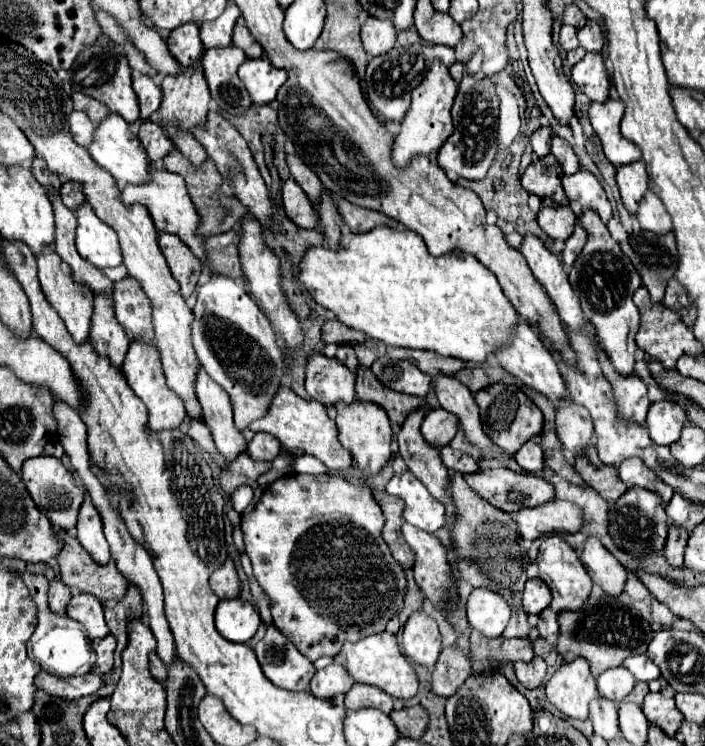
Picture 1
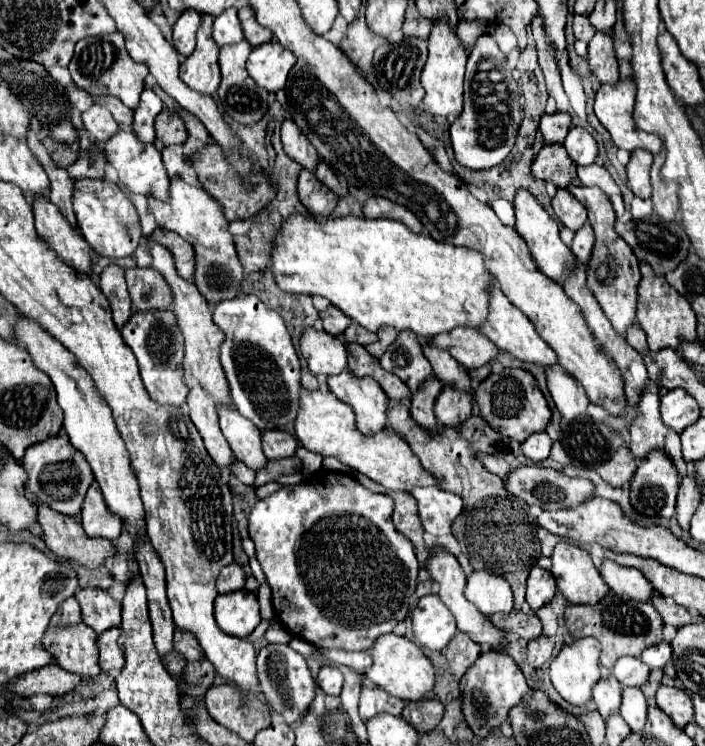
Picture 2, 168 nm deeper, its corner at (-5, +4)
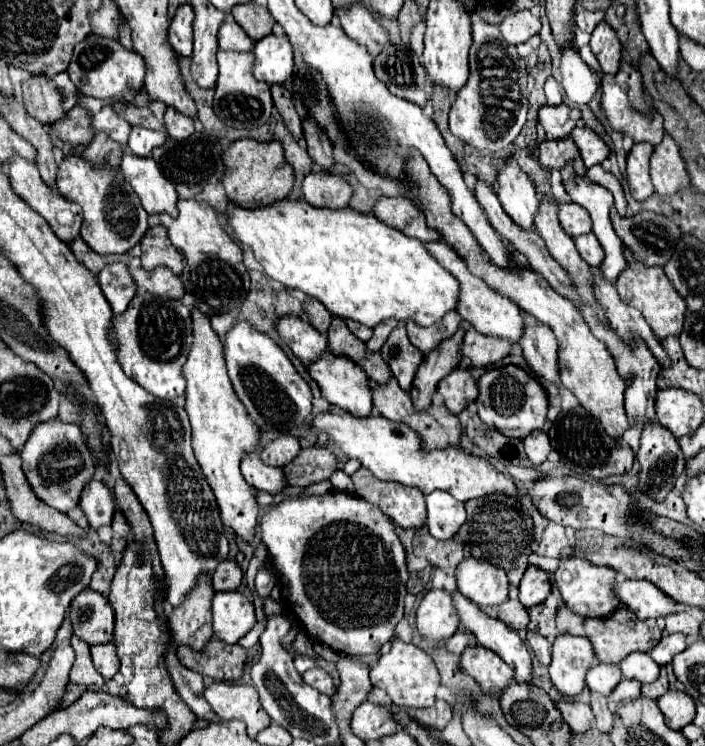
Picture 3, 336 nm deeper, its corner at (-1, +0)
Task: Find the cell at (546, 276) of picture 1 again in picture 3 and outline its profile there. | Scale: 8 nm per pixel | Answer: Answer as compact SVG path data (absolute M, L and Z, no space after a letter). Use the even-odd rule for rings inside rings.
M509 158L497 174L497 192L503 210L525 230L533 230L533 218L539 208L539 196L533 180L521 166Z

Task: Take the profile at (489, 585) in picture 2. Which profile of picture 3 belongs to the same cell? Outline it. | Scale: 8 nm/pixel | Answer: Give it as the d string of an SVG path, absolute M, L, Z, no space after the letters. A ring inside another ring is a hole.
M463 558L455 570L457 588L477 606L497 606L507 600L509 580L505 570L479 558Z

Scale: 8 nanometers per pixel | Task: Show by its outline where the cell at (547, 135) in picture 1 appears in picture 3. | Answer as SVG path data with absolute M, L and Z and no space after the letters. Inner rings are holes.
M567 104L543 106L539 110L539 122L543 124L547 138L567 138L581 118L579 108L569 108Z

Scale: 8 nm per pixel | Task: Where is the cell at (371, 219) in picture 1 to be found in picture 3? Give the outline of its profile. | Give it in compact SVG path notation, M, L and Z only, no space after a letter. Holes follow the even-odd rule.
M401 196L401 198L379 198L375 204L373 214L383 220L385 224L399 228L411 238L419 238L421 242L431 242L431 240L443 240L441 234L427 226L425 214L417 208L415 200Z

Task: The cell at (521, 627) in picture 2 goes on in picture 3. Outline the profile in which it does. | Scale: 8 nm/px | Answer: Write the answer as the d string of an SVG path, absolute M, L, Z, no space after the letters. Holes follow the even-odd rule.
M507 598L503 604L499 606L491 606L491 608L483 608L489 616L503 620L509 628L513 630L527 630L529 624L529 616L527 616L527 608L519 602L519 600L511 600Z

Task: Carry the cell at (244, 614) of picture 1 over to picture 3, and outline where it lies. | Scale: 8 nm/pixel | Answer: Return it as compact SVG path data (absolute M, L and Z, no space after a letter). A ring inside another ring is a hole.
M215 592L213 634L225 644L237 644L255 626L255 608L241 592Z

